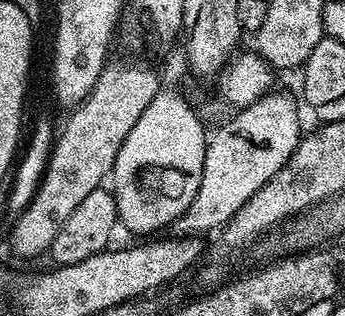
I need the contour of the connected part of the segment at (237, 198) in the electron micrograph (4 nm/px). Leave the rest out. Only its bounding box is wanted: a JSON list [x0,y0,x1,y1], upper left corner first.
[175,91,303,235]

